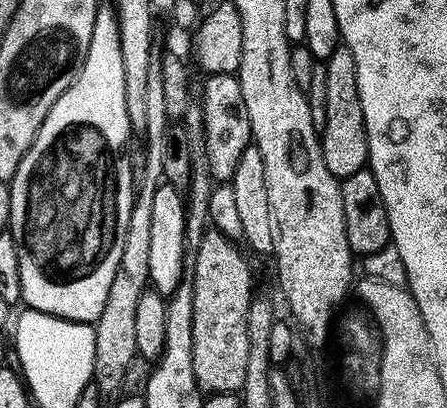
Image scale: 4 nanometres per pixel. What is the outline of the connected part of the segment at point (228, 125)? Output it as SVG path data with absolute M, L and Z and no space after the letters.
M235 73L207 75L202 84L202 110L200 136L206 139L204 153L208 158L208 166L213 179L228 182L236 174L236 166L244 155L244 150L252 143L248 114L244 108L244 90L240 90L240 82Z

